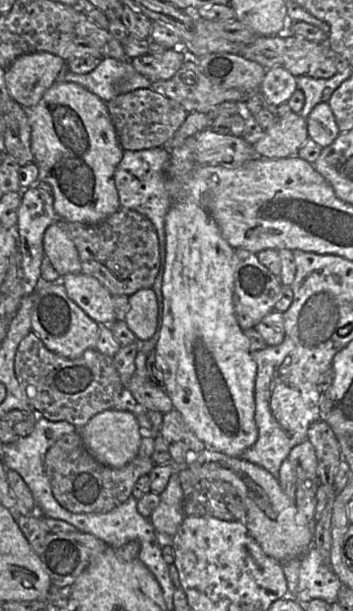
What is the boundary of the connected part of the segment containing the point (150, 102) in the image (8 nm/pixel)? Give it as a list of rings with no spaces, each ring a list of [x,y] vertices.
[[[151,89],[122,93],[110,100],[107,108],[124,151],[141,151],[167,145],[188,116],[179,103]]]

